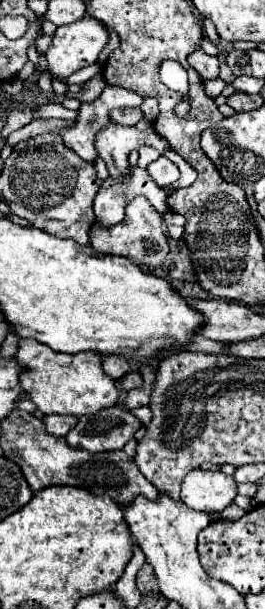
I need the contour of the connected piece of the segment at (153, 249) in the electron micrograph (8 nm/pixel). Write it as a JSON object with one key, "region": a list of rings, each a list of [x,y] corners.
{"region":[[[138,195],[126,207],[126,217],[122,223],[112,227],[92,227],[90,247],[100,251],[100,255],[120,255],[138,265],[148,265],[150,269],[160,269],[168,257],[168,241],[162,233],[162,215],[152,207],[148,199]]]}

